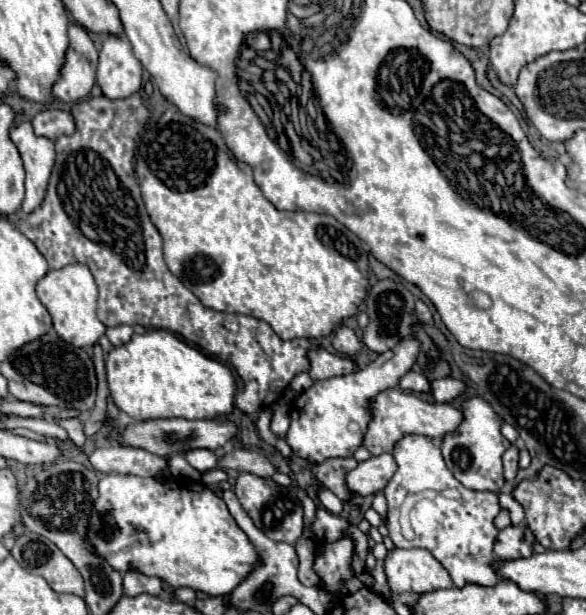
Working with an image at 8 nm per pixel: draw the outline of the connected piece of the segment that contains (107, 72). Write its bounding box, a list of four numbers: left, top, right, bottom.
[98,35,142,99]

